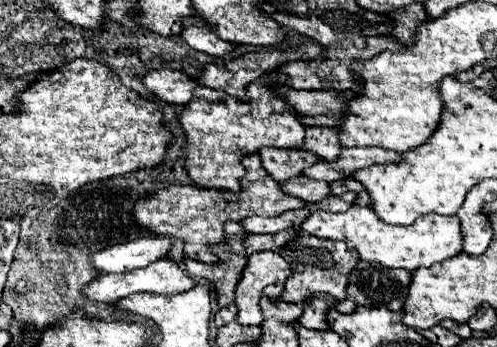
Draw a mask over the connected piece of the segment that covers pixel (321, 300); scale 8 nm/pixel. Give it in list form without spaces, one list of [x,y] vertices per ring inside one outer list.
[[[314,295],[308,301],[304,301],[304,315],[300,317],[304,327],[310,329],[330,329],[330,325],[326,323],[326,315],[328,311],[334,309],[338,301],[332,295]]]

